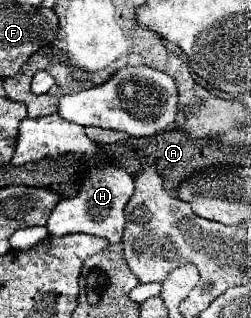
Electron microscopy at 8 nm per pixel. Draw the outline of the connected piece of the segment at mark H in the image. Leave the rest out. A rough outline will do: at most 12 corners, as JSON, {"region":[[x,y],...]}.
{"region":[[95,164],[79,196],[61,200],[51,236],[121,242],[133,178]]}

